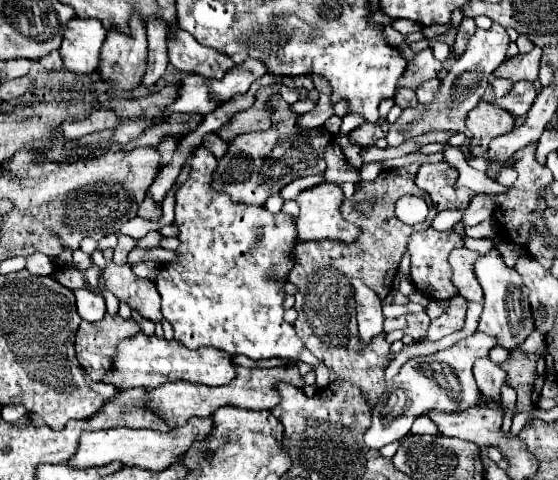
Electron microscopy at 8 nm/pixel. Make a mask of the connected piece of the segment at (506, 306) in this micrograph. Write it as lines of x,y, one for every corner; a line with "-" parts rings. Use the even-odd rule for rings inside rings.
493,248
489,254
485,254
477,260
475,274
485,292
483,312
479,318
477,332
485,332
485,334
493,336
497,340
497,346
501,346
509,352
519,348
527,340
527,336
535,330
535,322
531,316
531,306
529,306
529,294
525,294
521,276
517,276
513,268
505,266
501,254
497,254
497,248

